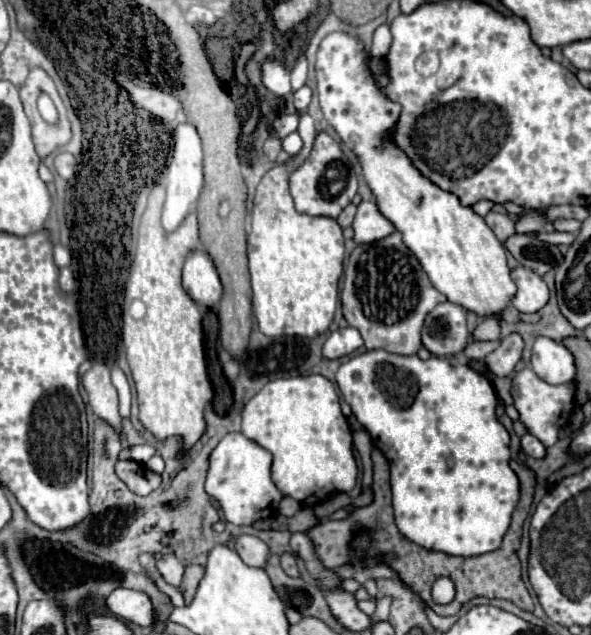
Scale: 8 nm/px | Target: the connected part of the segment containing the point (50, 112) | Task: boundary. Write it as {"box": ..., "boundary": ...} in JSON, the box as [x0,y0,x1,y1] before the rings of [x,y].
{"box":[39,100,57,122],"boundary":[[[41,100],[41,102],[39,102],[39,112],[41,112],[41,116],[43,116],[47,122],[53,122],[55,116],[57,116],[55,104],[53,104],[51,100]]]}

